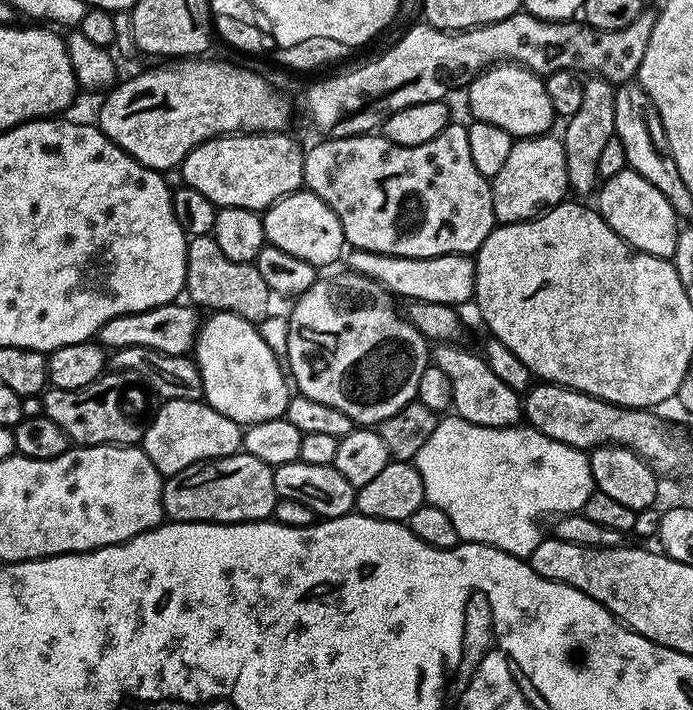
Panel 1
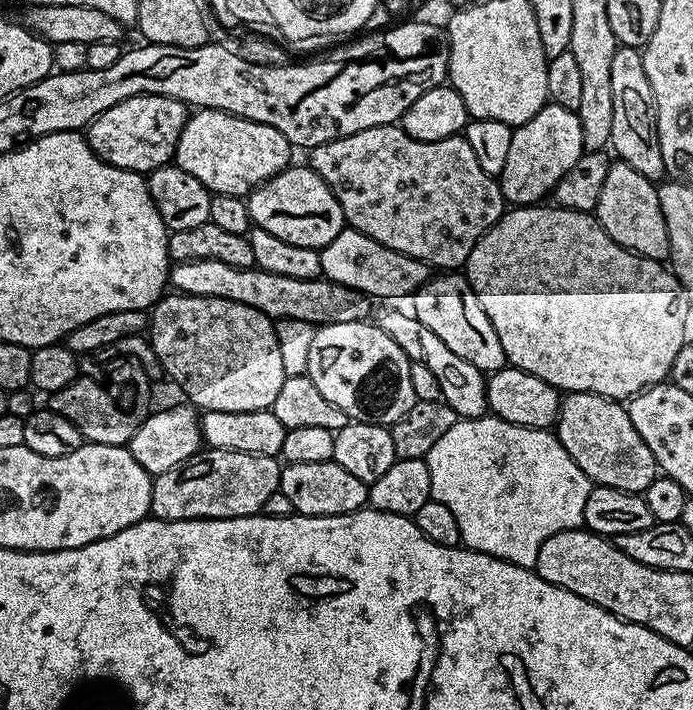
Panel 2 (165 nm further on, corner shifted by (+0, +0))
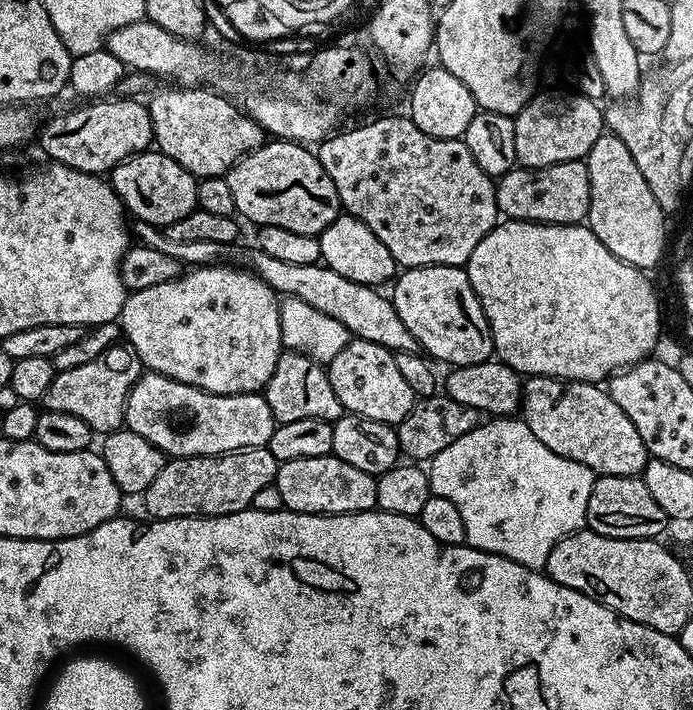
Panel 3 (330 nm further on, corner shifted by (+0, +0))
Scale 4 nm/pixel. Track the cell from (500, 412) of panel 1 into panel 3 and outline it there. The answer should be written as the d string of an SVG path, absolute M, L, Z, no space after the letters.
M144 220L135 221L134 236L139 243L154 250L162 250L162 254L170 254L170 258L179 260L184 266L207 266L217 263L221 258L232 266L247 265L255 276L262 278L262 282L266 282L266 286L272 288L273 292L284 298L293 296L314 306L314 310L322 310L322 314L330 314L330 318L334 318L334 322L342 322L342 326L346 326L348 333L355 339L369 340L390 349L393 354L417 351L418 345L414 334L406 330L406 325L403 324L402 318L398 318L398 310L394 310L391 299L385 293L384 296L380 293L383 291L377 290L371 284L350 282L323 263L294 266L294 262L278 262L278 258L273 258L258 247L253 247L252 253L248 256L247 250L240 248L241 246L229 246L218 242L174 242L174 238L166 238L164 231L157 225L148 224Z

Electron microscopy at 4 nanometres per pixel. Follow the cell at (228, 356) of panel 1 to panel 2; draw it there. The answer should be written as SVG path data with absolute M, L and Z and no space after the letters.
M168 294L152 305L146 332L163 375L173 376L188 395L187 403L204 412L268 410L282 390L285 375L276 324L250 306L222 298Z

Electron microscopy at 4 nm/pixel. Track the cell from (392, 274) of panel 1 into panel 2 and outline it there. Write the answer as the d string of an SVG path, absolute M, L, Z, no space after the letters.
M344 227L325 248L320 249L322 276L325 280L333 280L356 292L364 292L370 298L376 296L411 297L413 292L422 287L430 278L429 265L423 264L418 258L410 258L401 252L382 246L374 238L359 232L357 228Z

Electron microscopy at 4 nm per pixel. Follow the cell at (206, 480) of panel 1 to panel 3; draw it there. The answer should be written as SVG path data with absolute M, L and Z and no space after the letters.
M243 448L220 456L177 456L158 470L158 478L142 493L152 520L183 516L225 516L251 509L254 494L276 479L278 462L268 448Z

